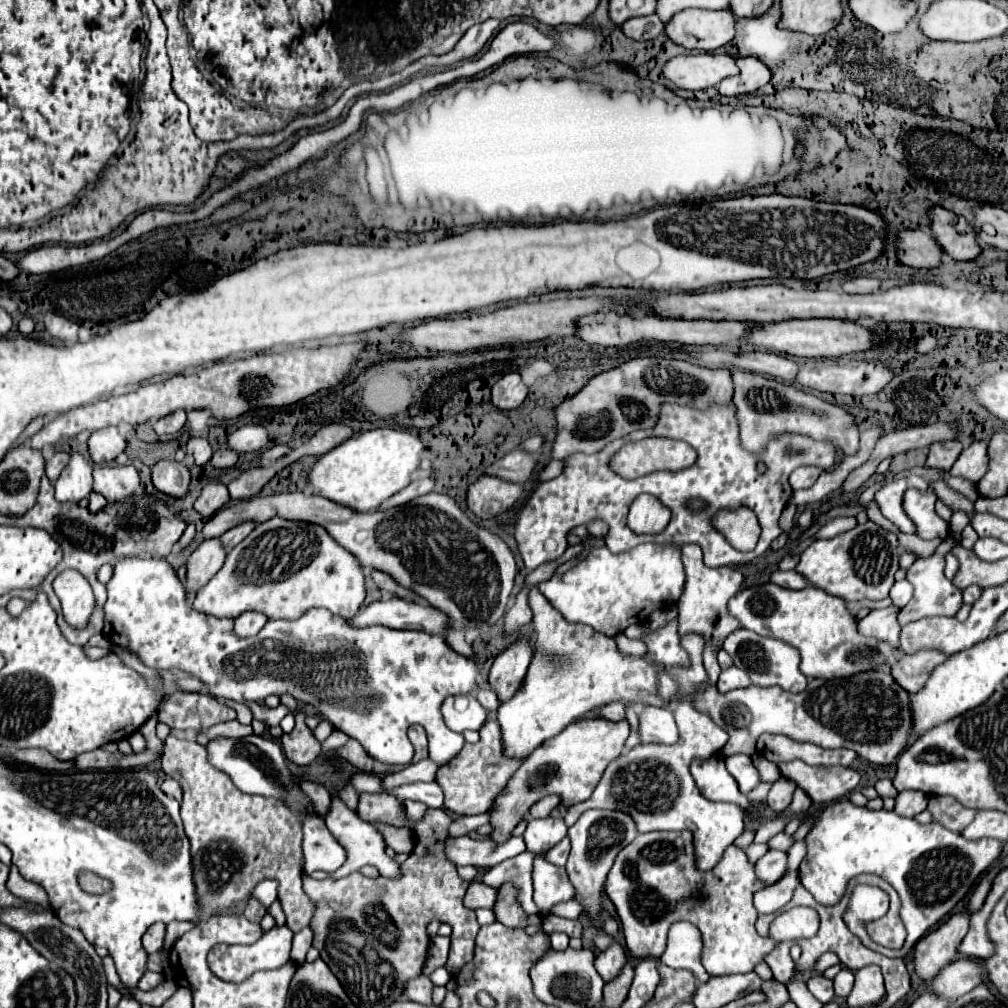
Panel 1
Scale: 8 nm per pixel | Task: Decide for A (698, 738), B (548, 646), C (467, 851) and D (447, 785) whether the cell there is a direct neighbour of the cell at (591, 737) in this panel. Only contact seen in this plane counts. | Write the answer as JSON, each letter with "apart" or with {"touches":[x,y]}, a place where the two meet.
{"A":{"touches":[598,781]},"B":{"touches":[553,736]},"C":{"touches":[497,842]},"D":{"touches":[504,786]}}

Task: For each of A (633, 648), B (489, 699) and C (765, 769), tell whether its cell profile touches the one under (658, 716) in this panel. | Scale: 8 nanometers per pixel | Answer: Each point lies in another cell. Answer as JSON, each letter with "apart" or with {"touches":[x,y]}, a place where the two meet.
{"A":"apart","B":"apart","C":"apart"}

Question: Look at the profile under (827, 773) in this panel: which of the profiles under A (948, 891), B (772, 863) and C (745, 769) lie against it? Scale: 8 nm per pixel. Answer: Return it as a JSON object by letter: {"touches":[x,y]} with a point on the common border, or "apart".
{"A":{"touches":[830,802]},"B":"apart","C":"apart"}

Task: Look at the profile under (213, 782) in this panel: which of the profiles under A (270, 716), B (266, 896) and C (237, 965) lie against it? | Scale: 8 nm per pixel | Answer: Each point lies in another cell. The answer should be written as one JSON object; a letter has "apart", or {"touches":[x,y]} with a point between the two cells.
{"A":"apart","B":{"touches":[268,879]},"C":{"touches":[289,928]}}

